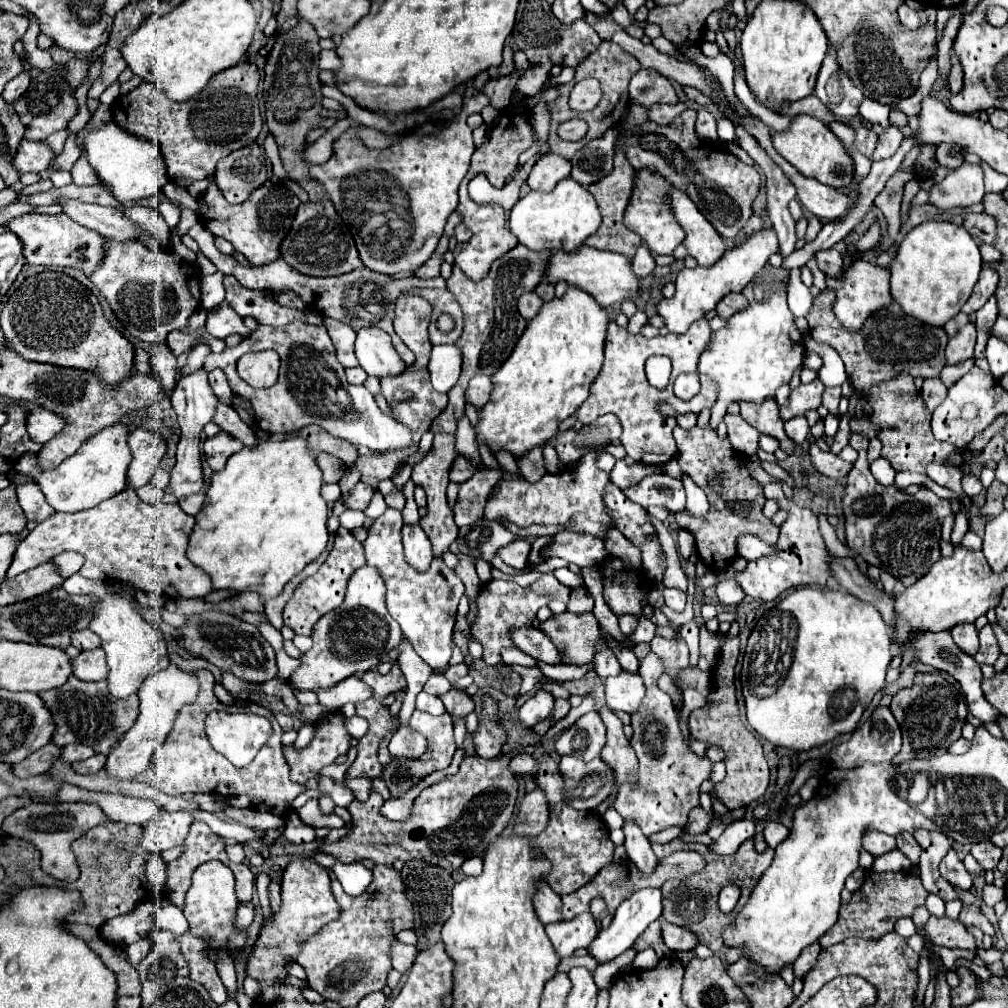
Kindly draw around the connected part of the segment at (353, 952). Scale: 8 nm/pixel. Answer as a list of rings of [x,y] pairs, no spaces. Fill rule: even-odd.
[[[375,865],[371,873],[373,881],[359,897],[347,895],[337,879],[331,881],[331,889],[335,899],[339,899],[343,915],[311,937],[297,957],[297,963],[307,971],[311,989],[319,991],[325,999],[341,1003],[343,1007],[357,1007],[365,995],[383,991],[387,985],[387,975],[393,969],[391,945],[395,933],[403,929],[415,929],[413,903],[405,895],[401,873],[393,865]],[[349,961],[363,965],[345,965]]]

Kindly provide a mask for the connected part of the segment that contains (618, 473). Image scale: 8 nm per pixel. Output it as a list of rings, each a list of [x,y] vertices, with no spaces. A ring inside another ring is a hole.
[[[617,461],[613,471],[609,473],[609,477],[617,487],[625,489],[627,485],[635,485],[635,483],[639,483],[641,477],[655,473],[655,471],[657,471],[657,467],[653,467],[653,465],[643,465],[643,463],[625,465],[625,461]]]

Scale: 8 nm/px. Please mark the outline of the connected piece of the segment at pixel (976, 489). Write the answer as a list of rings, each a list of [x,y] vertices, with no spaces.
[[[965,475],[961,483],[963,483],[963,491],[965,491],[969,497],[979,495],[979,493],[981,493],[981,489],[983,489],[981,481],[979,481],[977,477],[973,477],[973,475]]]

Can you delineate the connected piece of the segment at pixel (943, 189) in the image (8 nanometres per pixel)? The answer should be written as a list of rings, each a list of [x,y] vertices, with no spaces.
[[[963,163],[959,169],[951,171],[943,181],[935,183],[929,193],[929,205],[937,209],[971,207],[983,201],[983,171],[979,165]]]

